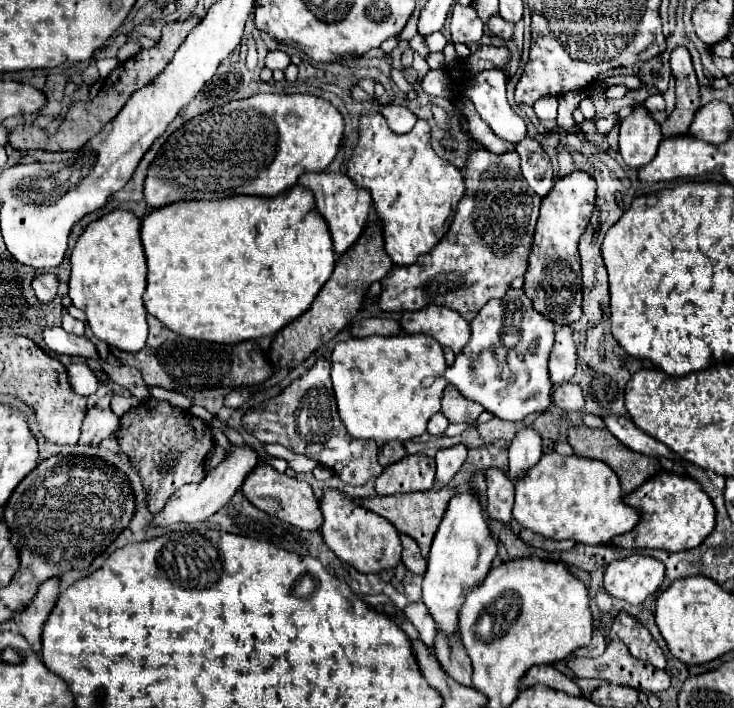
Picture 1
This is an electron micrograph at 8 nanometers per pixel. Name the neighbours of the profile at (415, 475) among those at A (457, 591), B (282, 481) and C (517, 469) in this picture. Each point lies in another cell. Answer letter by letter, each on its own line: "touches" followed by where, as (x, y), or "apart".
A: apart
B: apart
C: apart

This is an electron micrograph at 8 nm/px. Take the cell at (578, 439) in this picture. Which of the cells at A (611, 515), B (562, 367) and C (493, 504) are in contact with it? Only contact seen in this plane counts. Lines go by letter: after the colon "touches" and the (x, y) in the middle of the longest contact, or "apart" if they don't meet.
A: touches (607, 465)
B: apart
C: apart

